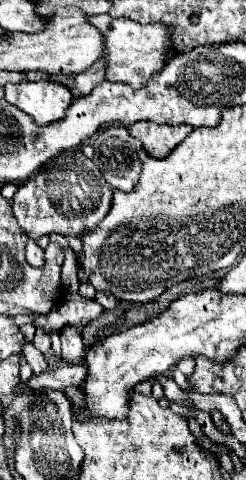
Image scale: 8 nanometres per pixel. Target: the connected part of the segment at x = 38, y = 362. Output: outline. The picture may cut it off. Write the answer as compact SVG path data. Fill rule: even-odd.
M25 342L23 356L25 356L27 364L31 366L33 374L37 374L37 372L43 372L43 370L47 368L47 360L43 358L43 354L41 354L41 352L37 352L37 348L35 348L31 342Z

